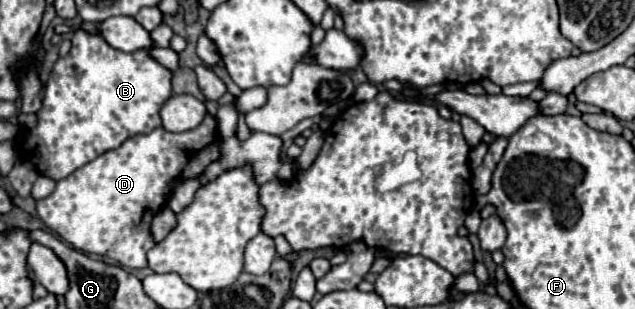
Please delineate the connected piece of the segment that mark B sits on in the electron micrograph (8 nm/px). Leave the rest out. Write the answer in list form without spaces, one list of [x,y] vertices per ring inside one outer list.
[[[85,31],[73,33],[73,47],[65,57],[59,57],[43,93],[43,107],[37,111],[37,125],[27,129],[21,139],[17,139],[21,159],[29,161],[39,175],[59,181],[71,175],[75,169],[93,161],[101,153],[119,147],[133,135],[149,133],[161,127],[159,109],[171,97],[171,71],[149,57],[147,49],[135,53],[123,53],[113,49],[103,41],[103,37],[89,35]]]

